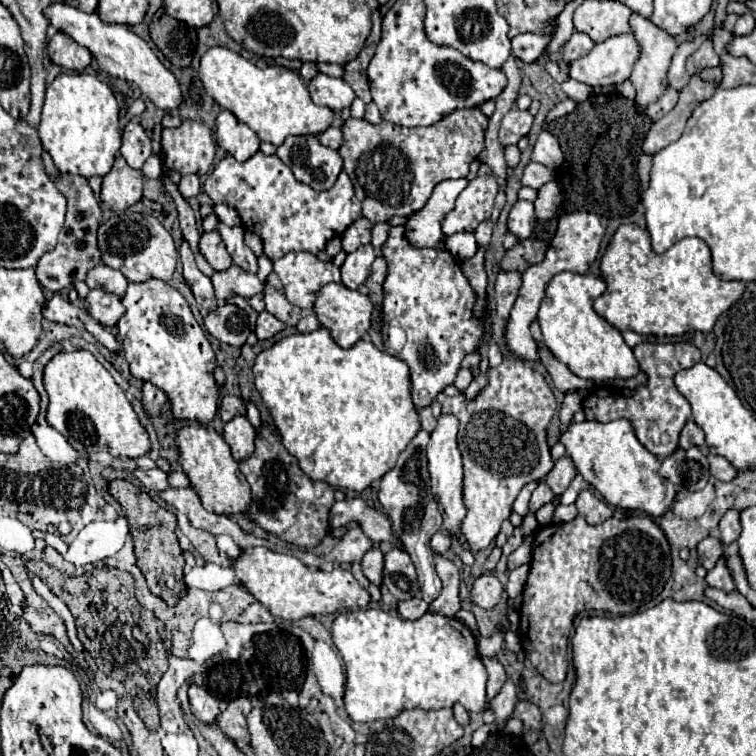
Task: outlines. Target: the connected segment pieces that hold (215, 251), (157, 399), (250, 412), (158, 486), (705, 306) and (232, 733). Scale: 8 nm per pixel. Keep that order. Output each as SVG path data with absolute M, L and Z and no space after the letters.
M217 230L205 232L201 236L199 250L201 250L201 254L205 256L205 260L211 264L211 268L215 272L223 272L231 266L231 256L229 256L229 252L227 252L227 248L225 248L225 244L223 244Z
M145 382L143 386L143 408L149 416L159 416L161 414L161 406L167 402L167 394L159 388L155 388L155 384Z
M241 398L243 400L243 404L245 404L245 408L247 408L247 418L249 418L249 422L255 426L255 430L261 426L261 418L259 418L259 410L257 410L257 406L249 400L249 398Z
M135 468L133 472L133 478L137 478L147 490L151 492L161 492L165 488L169 488L167 484L167 474L159 468L151 468L151 470L141 470L141 468Z
M635 224L619 226L613 240L607 246L607 252L601 258L601 276L607 282L605 294L601 294L593 308L617 330L633 330L637 334L653 336L681 336L685 332L709 332L717 318L729 310L745 292L745 282L731 280L725 282L717 278L711 270L711 252L701 238L683 238L673 244L665 254L655 254L651 250L651 240L647 230L641 230Z
M237 698L229 702L227 710L223 710L217 718L217 724L221 732L231 740L231 742L245 742L249 744L249 730L247 730L247 716L251 712L251 702L249 698Z

